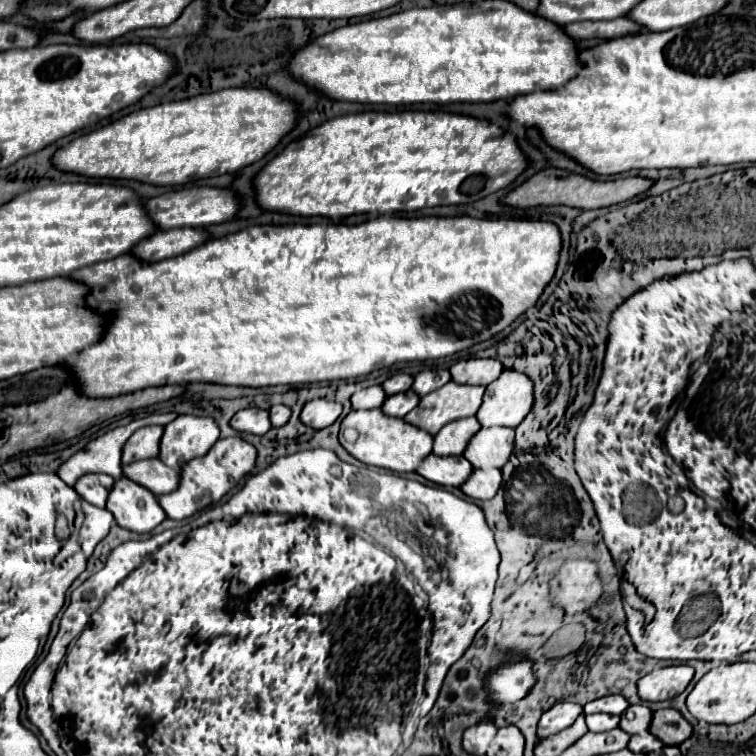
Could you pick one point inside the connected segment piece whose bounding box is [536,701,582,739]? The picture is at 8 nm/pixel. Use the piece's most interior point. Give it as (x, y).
(562, 715)

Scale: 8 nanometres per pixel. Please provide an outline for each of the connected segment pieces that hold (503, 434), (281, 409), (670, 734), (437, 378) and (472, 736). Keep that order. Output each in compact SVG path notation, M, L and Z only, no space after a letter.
M488 427L480 429L468 443L464 457L476 467L504 467L514 451L514 429L512 427Z
M272 405L270 407L270 421L274 427L282 427L290 421L292 417L292 409L288 409L286 405Z
M660 709L652 715L650 733L664 745L680 745L692 735L692 725L676 709Z
M424 369L414 377L414 385L412 389L418 395L428 395L436 389L440 389L442 385L446 385L450 381L450 371L448 369Z
M490 717L478 721L476 725L472 725L464 731L464 749L472 755L484 755L492 737L496 735L496 731L498 729Z

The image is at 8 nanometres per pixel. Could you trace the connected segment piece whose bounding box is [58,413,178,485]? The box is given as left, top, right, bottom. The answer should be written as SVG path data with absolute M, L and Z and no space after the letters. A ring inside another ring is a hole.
M178 413L148 415L148 417L144 417L144 419L132 421L130 425L116 427L116 429L108 431L106 435L90 441L82 451L78 451L76 455L72 455L66 463L62 463L60 469L58 469L58 477L60 477L64 483L68 483L68 485L74 485L74 483L76 483L82 475L86 475L86 473L106 473L106 475L112 475L114 479L120 479L120 477L122 477L122 461L120 461L120 457L122 457L122 447L124 447L124 443L128 441L128 437L130 437L136 429L140 429L140 427L144 427L144 425L168 425L168 423L174 421L176 417L178 417ZM112 469L116 469L116 471L112 471Z

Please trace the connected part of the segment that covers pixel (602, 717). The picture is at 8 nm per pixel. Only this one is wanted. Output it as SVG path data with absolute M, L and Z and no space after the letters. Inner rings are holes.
M596 713L596 715L586 715L586 725L590 731L600 733L600 731L610 731L618 727L620 717L618 715L610 715L610 713Z

